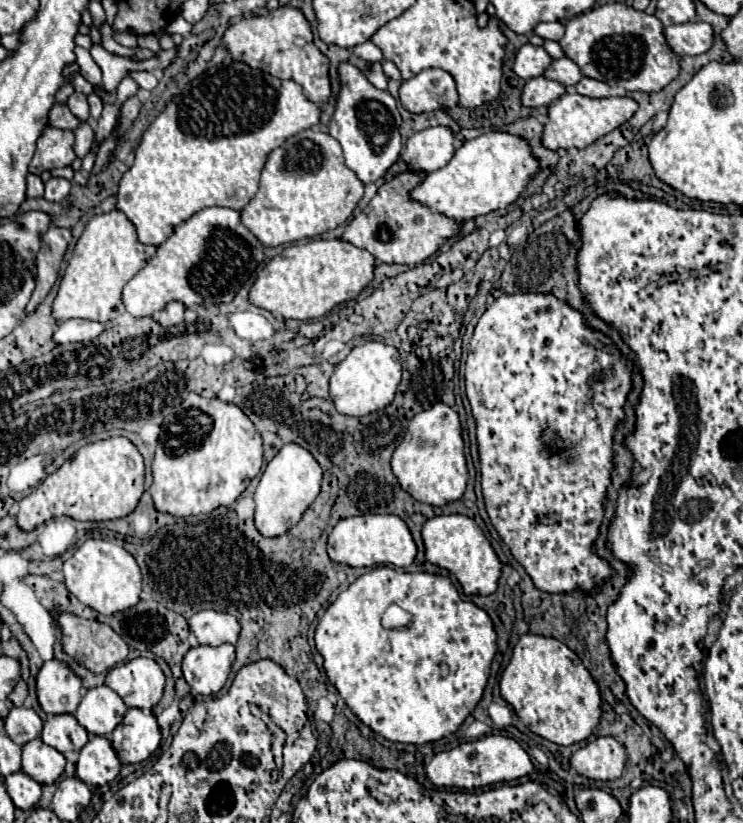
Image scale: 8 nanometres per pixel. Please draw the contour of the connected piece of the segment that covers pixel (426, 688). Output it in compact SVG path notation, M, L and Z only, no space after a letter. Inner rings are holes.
M374 567L372 571L368 571L358 577L348 589L344 589L338 599L326 609L324 617L320 619L318 627L316 627L316 647L324 657L324 669L326 675L330 679L330 683L340 691L342 699L348 703L348 707L358 715L358 719L362 723L366 723L372 731L380 733L382 737L386 737L388 741L400 741L400 743L414 743L414 745L422 745L422 743L430 743L430 741L438 741L442 737L452 735L454 731L458 731L458 727L464 723L464 719L474 711L474 707L478 705L478 701L482 699L488 675L490 675L490 665L494 659L494 653L498 649L496 645L496 631L492 625L492 619L488 617L488 613L480 607L476 607L472 601L462 601L456 587L452 585L452 581L444 575L434 575L434 573L404 573L404 571L396 571L392 567ZM396 603L400 607L404 607L406 611L410 611L414 615L414 623L406 629L406 631L386 631L384 627L380 627L380 613L390 605Z

